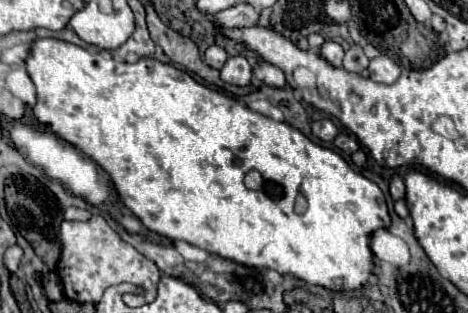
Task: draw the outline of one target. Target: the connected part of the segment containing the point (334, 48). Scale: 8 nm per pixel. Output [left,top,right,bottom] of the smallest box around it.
[320,41,344,67]

